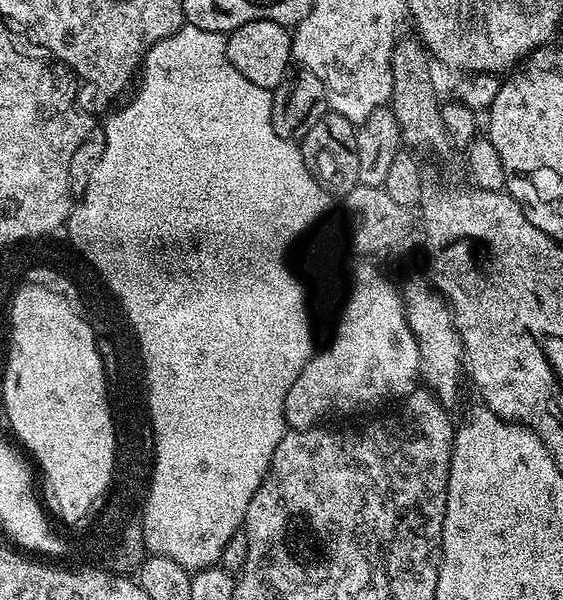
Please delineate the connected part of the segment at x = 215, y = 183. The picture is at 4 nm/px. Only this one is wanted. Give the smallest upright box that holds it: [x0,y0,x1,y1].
[75,25,329,573]

